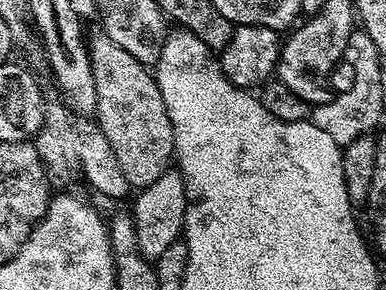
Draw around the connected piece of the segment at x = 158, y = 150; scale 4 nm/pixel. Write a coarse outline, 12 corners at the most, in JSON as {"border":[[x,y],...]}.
{"border":[[88,38],[108,136],[130,187],[171,169],[172,120],[151,67]]}

